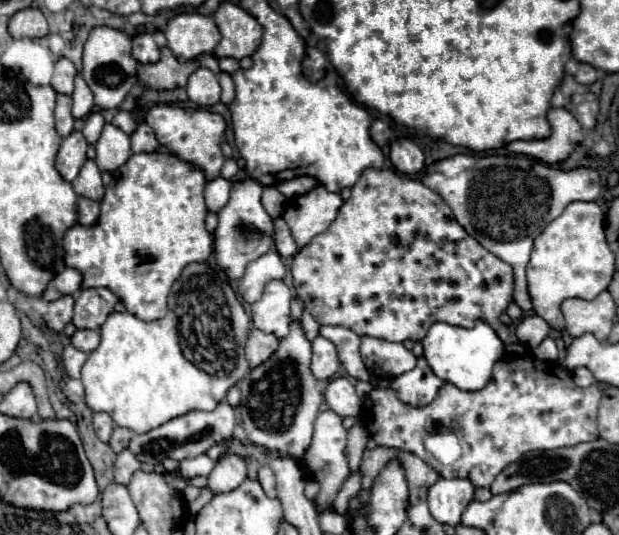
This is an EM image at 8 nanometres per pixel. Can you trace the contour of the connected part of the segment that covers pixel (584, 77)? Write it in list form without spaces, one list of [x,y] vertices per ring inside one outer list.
[[[579,64],[579,70],[577,70],[577,74],[575,74],[575,80],[577,80],[579,84],[593,84],[597,78],[599,78],[599,76],[597,76],[597,70],[595,70],[593,66],[589,66],[589,64]]]

